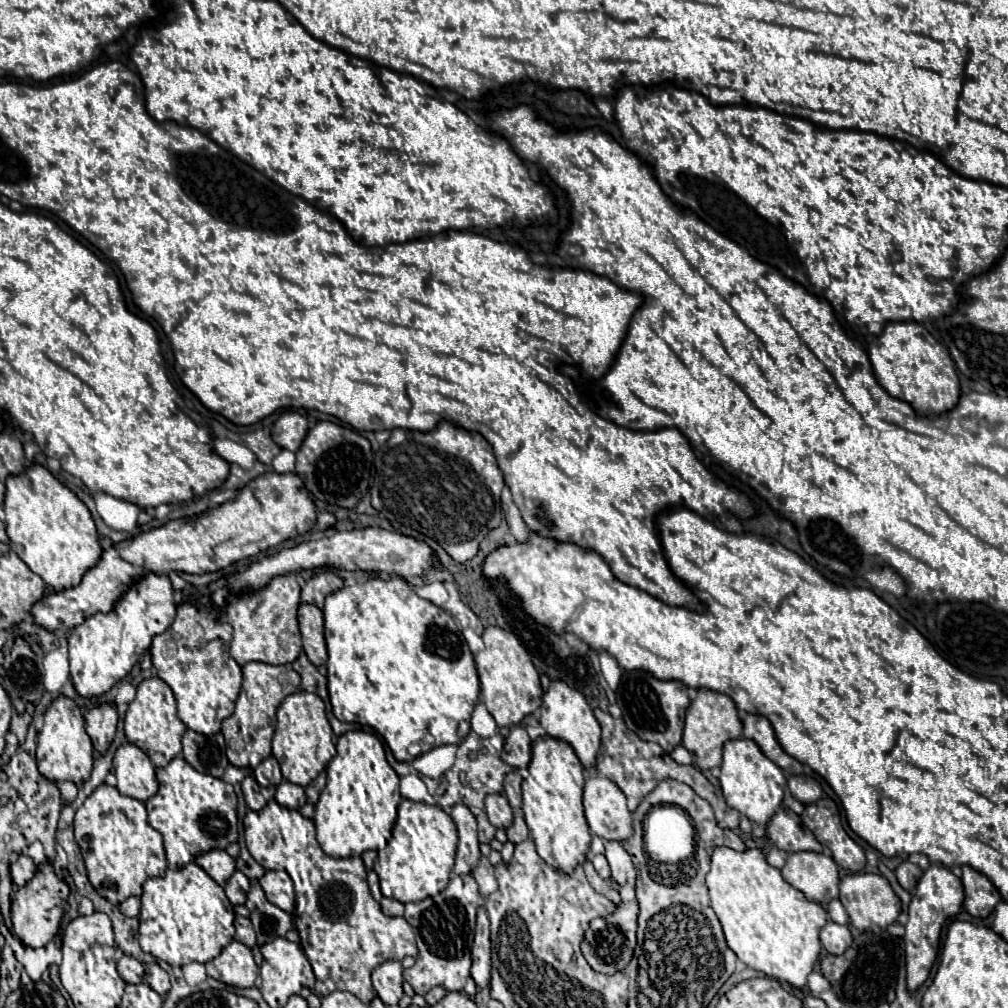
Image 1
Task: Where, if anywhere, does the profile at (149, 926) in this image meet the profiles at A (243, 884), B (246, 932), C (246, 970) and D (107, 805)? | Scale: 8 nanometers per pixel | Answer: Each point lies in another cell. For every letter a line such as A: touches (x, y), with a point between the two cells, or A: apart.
A: touches (227, 897)
B: touches (234, 927)
C: touches (220, 952)
D: touches (151, 877)

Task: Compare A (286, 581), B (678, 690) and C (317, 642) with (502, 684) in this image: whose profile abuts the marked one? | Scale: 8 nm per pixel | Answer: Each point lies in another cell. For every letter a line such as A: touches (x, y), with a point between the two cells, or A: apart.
A: apart
B: apart
C: apart

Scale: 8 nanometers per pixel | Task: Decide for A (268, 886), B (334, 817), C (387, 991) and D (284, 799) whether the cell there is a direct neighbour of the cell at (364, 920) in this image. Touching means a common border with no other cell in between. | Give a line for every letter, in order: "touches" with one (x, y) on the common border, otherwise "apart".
A: touches (292, 883)
B: touches (322, 848)
C: touches (374, 969)
D: touches (283, 805)

